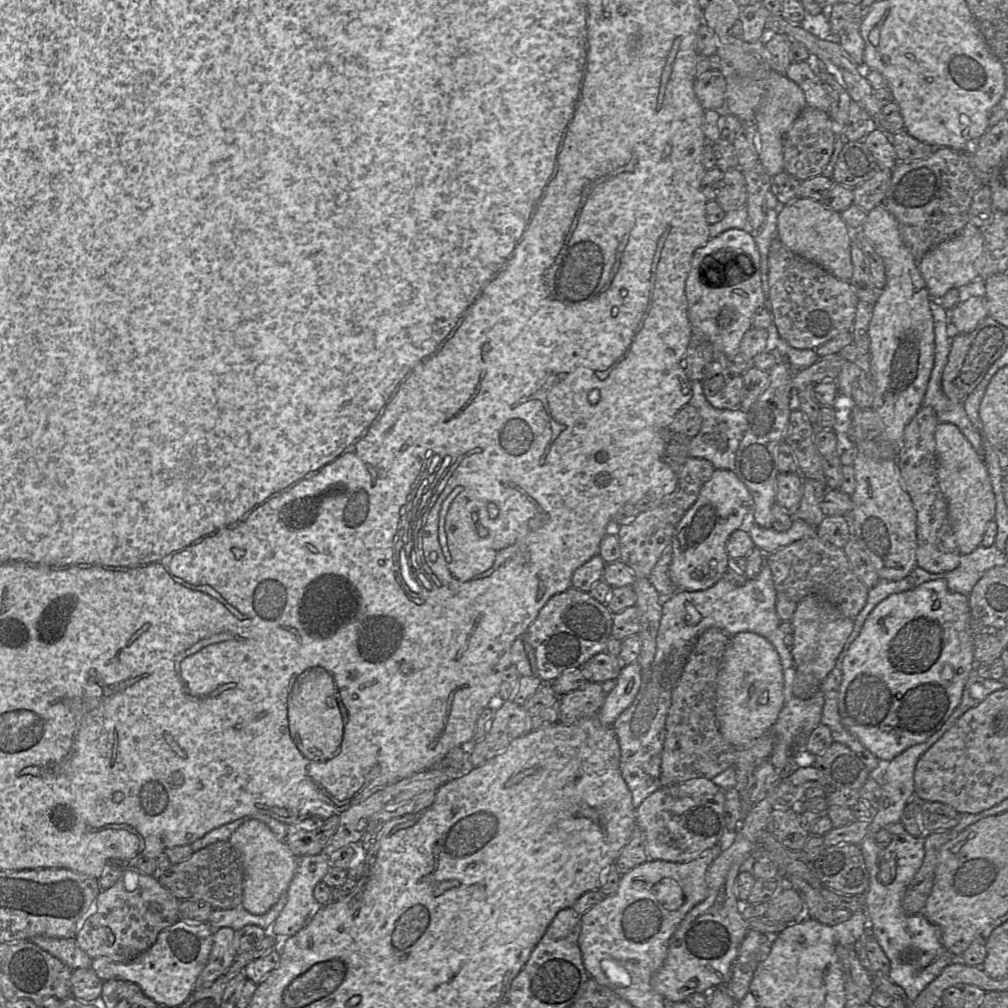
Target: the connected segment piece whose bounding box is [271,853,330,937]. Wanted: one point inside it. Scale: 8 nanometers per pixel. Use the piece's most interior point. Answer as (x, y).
(301, 905)

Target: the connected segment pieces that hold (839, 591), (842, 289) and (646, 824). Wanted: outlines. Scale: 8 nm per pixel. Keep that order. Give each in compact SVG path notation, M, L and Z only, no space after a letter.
M817 535L804 537L792 544L766 556L767 564L772 573L776 590L776 610L781 621L791 621L798 603L807 595L816 594L826 599L844 616L855 619L865 607L869 588L858 578L844 552L831 543L822 541Z
M778 238L773 239L768 254L768 287L772 322L780 338L796 349L817 349L837 335L852 331L859 301L848 281L843 281L816 263L804 259L786 248Z
M700 778L661 787L643 800L635 810L635 821L644 836L647 860L690 862L718 844L727 830L724 789Z

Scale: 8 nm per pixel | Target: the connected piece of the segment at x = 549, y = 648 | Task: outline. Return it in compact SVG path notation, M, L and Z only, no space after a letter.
M570 587L552 596L521 635L534 675L539 677L542 683L551 684L566 670L580 668L593 656L603 652L611 636L612 620L613 613L609 611L607 605L592 598L588 592Z

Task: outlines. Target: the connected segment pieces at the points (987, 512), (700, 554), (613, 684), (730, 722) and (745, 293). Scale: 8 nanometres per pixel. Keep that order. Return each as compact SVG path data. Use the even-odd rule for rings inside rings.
M939 423L935 442L938 483L948 505L958 548L962 555L967 555L980 546L989 523L995 519L995 494L983 459L956 425Z
M716 470L712 477L701 487L696 502L678 522L672 539L672 561L669 567L669 577L677 591L706 590L724 578L728 567L728 553L726 549L730 535L740 529L748 521L753 521L753 498L736 473L729 470Z
M638 662L622 667L615 680L601 683L606 694L603 706L595 715L604 726L612 726L620 714L634 701L642 683L642 669Z
M740 632L730 636L717 677L715 716L720 733L735 748L745 748L775 723L784 703L784 676L779 654L763 636Z
M729 229L696 249L685 294L692 333L707 335L713 344L714 361L726 363L728 357L739 353L740 342L751 328L756 310L766 305L761 284L760 254L753 232Z

